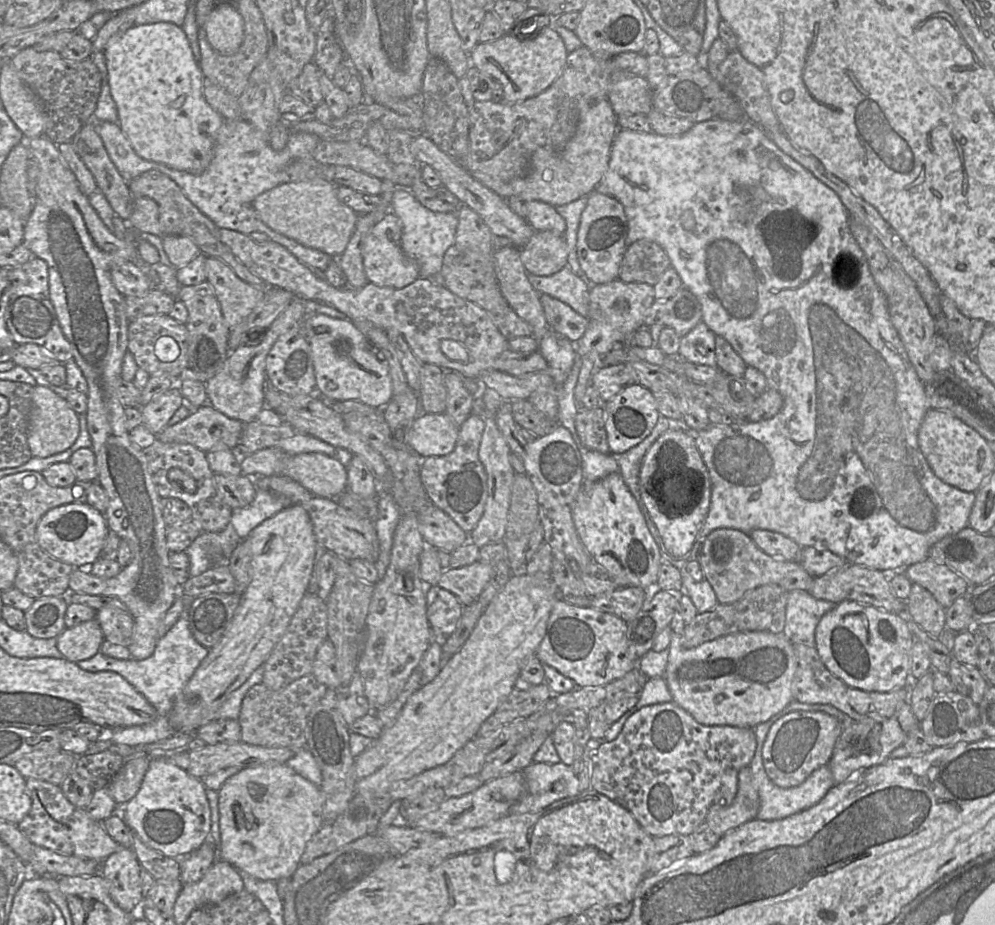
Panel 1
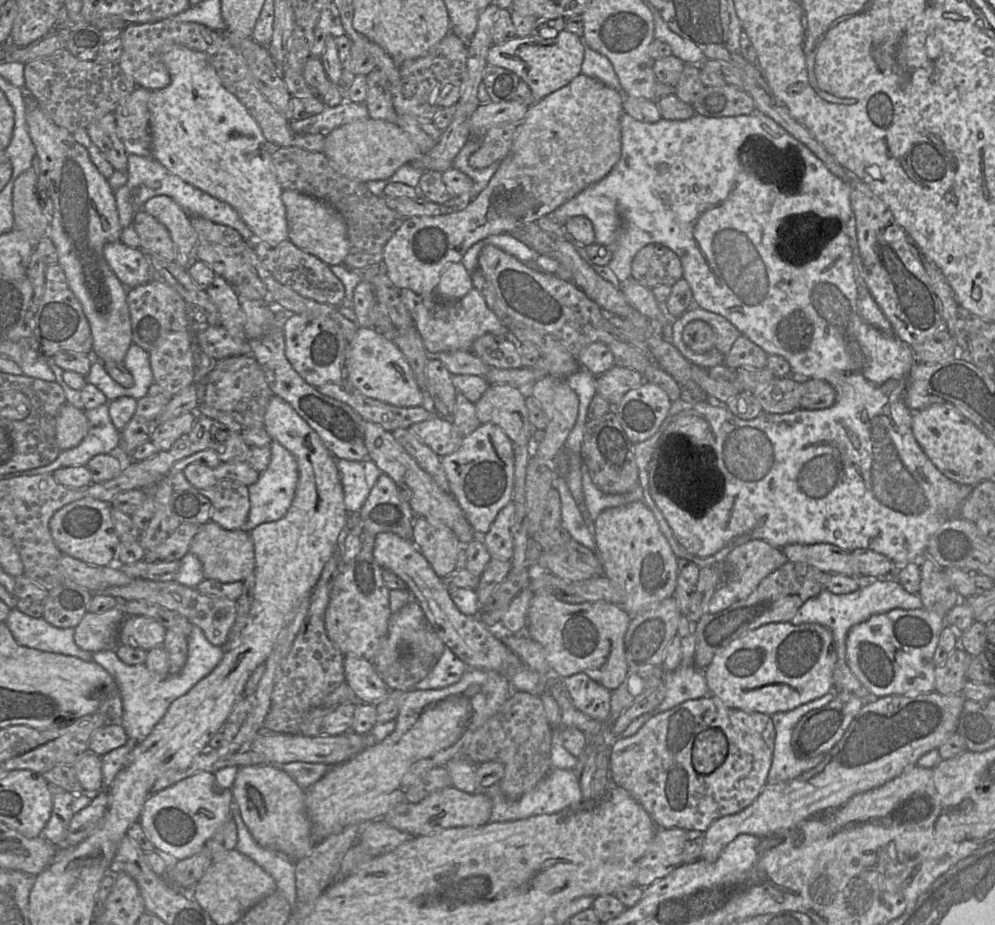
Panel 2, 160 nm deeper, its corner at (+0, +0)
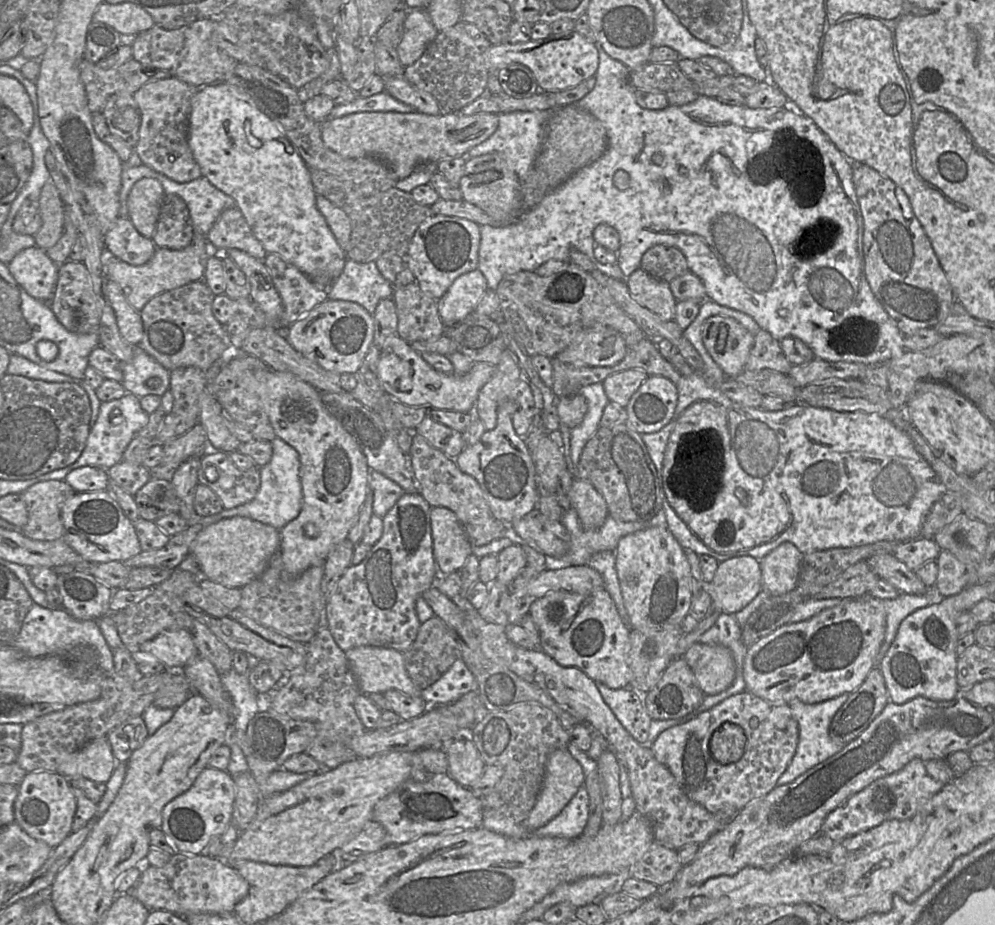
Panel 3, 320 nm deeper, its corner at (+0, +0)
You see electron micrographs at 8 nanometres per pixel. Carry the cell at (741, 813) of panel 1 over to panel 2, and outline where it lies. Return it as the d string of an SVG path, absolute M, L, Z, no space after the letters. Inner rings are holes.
M931 692L926 694L921 694L914 697L908 696L886 696L883 698L878 698L872 695L872 702L867 702L861 708L859 713L853 719L851 724L849 725L847 731L843 735L843 737L834 745L834 747L826 754L823 761L817 765L815 768L801 774L800 776L789 780L784 783L779 783L776 785L766 784L757 798L745 809L740 812L728 816L721 817L715 820L709 828L703 833L704 845L702 848L701 859L708 863L715 862L718 857L721 855L725 847L733 841L737 836L742 834L751 834L757 837L772 837L772 836L785 836L789 833L794 832L798 826L807 819L810 819L815 813L825 810L825 809L837 809L843 806L847 801L849 801L855 795L860 793L872 790L874 788L880 787L885 783L891 781L895 777L902 774L905 770L909 769L912 766L915 766L917 761L921 756L926 754L929 751L937 749L940 745L942 745L945 740L956 733L958 721L960 714L963 709L963 704L966 698L961 694L954 695L942 695L937 692Z

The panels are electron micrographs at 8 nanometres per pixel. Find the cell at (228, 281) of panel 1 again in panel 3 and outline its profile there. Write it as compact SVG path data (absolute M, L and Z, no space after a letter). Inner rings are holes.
M236 206L221 213L205 239L210 247L219 253L236 248L260 260L266 256L263 246L254 236L244 215Z

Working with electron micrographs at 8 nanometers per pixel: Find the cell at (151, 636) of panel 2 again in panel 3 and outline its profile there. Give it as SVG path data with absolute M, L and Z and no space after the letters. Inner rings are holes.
M186 629L167 631L140 645L140 650L156 657L168 669L182 669L199 653Z

